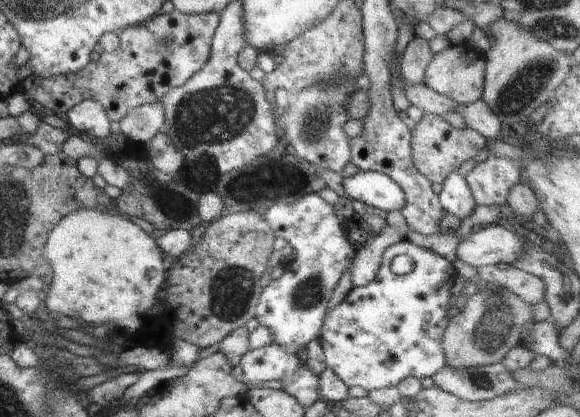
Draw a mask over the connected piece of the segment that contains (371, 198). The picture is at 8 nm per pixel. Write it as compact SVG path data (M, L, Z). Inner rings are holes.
M359 171L352 177L345 177L343 189L351 199L386 214L405 207L403 189L391 177L377 171Z

